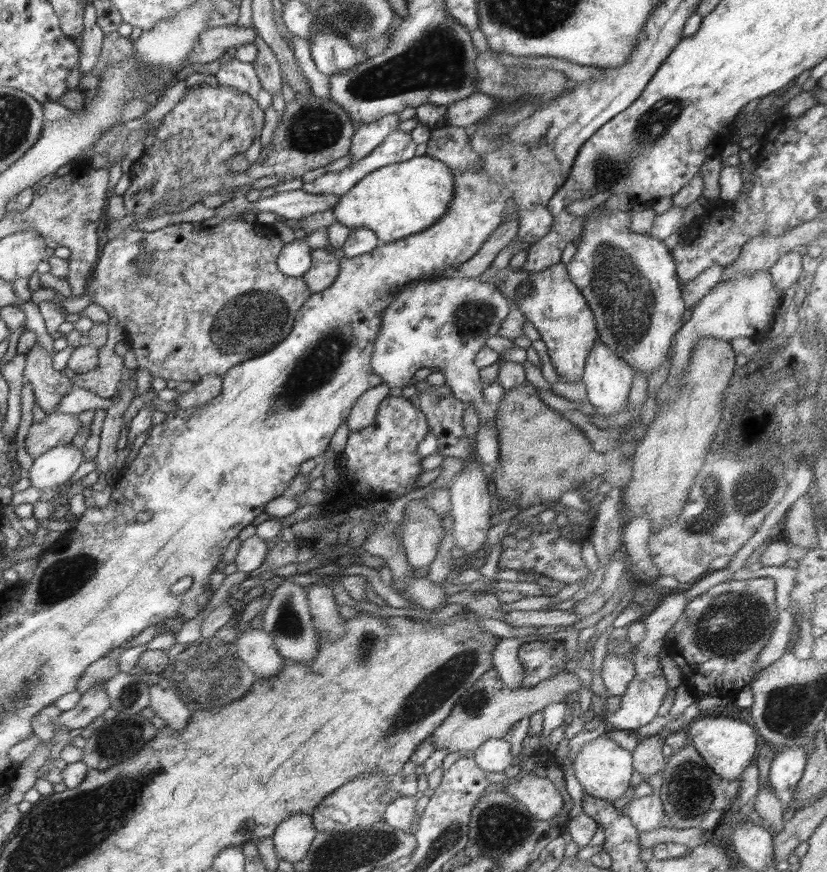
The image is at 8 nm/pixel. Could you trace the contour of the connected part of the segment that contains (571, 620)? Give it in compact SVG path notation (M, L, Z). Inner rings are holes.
M512 610L503 616L503 621L514 626L514 628L522 628L522 626L571 626L578 620L582 619L579 614L575 614L573 610L534 610L520 611Z

